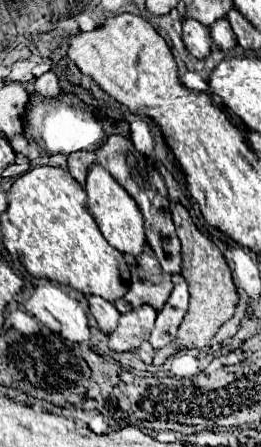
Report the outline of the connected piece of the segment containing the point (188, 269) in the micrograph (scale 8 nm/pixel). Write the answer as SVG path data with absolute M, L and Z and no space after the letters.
M175 203L171 213L173 213L175 227L177 227L177 237L181 241L181 255L183 255L181 275L185 277L185 281L189 285L189 309L185 313L185 319L179 327L177 337L167 347L155 351L153 365L157 365L157 367L163 365L165 359L169 359L173 353L177 353L181 349L193 349L193 347L209 345L209 341L215 337L219 327L233 317L235 307L239 303L237 287L233 285L233 279L231 279L231 269L229 269L223 253L219 251L219 247L215 243L211 243L197 229L189 211L181 203Z

